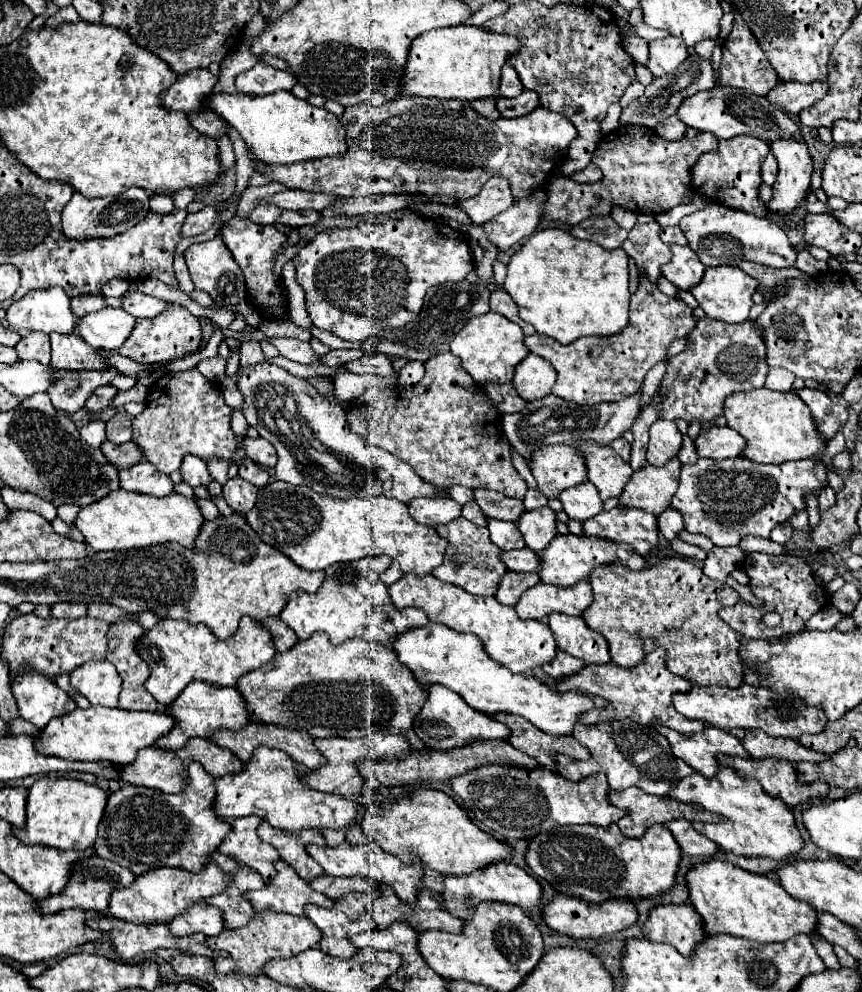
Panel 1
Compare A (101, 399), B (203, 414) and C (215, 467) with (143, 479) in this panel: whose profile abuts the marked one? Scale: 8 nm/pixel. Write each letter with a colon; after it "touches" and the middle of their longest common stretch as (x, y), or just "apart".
A: apart
B: touches (153, 467)
C: apart

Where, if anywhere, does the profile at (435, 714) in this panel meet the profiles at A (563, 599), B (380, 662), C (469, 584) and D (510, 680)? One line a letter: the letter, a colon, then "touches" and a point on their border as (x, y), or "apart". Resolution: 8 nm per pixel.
A: apart
B: touches (421, 708)
C: apart
D: touches (462, 698)

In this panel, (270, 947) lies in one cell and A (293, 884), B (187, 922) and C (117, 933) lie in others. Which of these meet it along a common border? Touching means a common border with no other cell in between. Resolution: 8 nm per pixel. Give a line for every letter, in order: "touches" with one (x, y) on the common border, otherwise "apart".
A: touches (281, 912)
B: touches (216, 935)
C: touches (207, 944)

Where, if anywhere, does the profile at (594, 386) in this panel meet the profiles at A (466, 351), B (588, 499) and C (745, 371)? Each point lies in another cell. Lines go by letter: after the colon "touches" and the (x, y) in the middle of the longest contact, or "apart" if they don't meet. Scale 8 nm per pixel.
A: touches (526, 344)
B: apart
C: touches (693, 328)

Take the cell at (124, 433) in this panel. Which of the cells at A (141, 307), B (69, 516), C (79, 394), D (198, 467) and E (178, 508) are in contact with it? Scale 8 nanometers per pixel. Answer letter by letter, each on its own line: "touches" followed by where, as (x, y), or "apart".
A: apart
B: apart
C: apart
D: apart
E: apart

